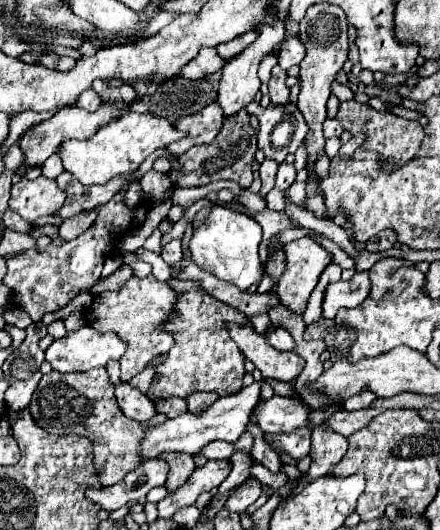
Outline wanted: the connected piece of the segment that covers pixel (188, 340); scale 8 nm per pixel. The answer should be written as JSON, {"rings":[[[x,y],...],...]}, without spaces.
{"rings":[[[203,290],[179,294],[177,310],[181,312],[181,316],[177,316],[177,320],[169,324],[175,346],[165,354],[163,364],[157,366],[157,374],[161,374],[161,380],[157,384],[151,384],[151,388],[147,390],[151,400],[173,396],[187,398],[191,396],[191,392],[217,392],[219,396],[239,392],[246,373],[245,357],[230,338],[225,322],[241,324],[245,322],[245,314],[229,308]]]}

